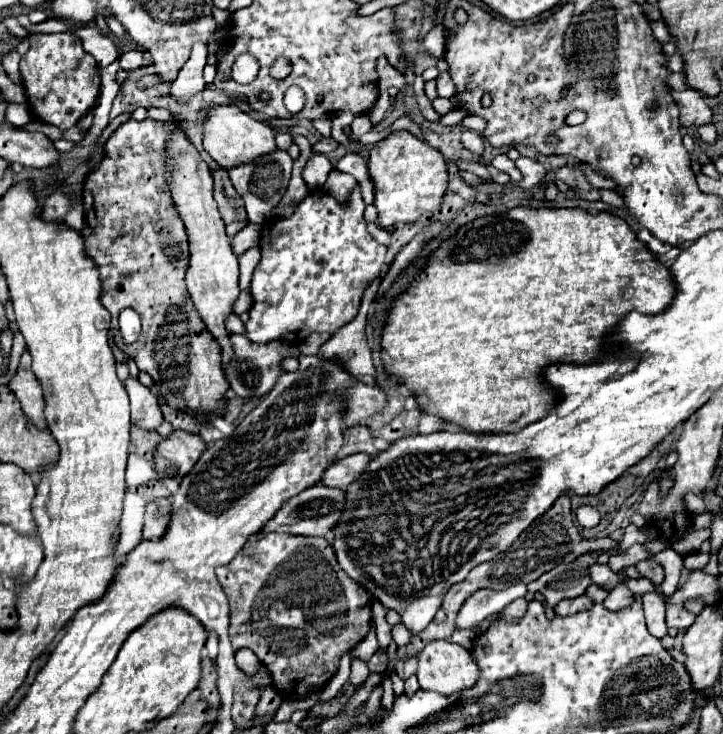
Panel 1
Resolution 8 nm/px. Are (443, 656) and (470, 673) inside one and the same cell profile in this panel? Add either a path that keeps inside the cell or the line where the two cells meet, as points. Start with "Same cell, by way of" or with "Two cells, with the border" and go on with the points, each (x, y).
Same cell, by way of (453, 667)

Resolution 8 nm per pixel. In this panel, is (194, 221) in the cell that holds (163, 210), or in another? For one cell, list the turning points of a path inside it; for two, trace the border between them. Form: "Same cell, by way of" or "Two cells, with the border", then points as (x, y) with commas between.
Two cells, with the border (166, 156), (166, 162), (171, 168), (169, 185), (171, 199), (174, 201), (179, 217), (182, 217), (189, 242), (190, 261), (185, 275)

